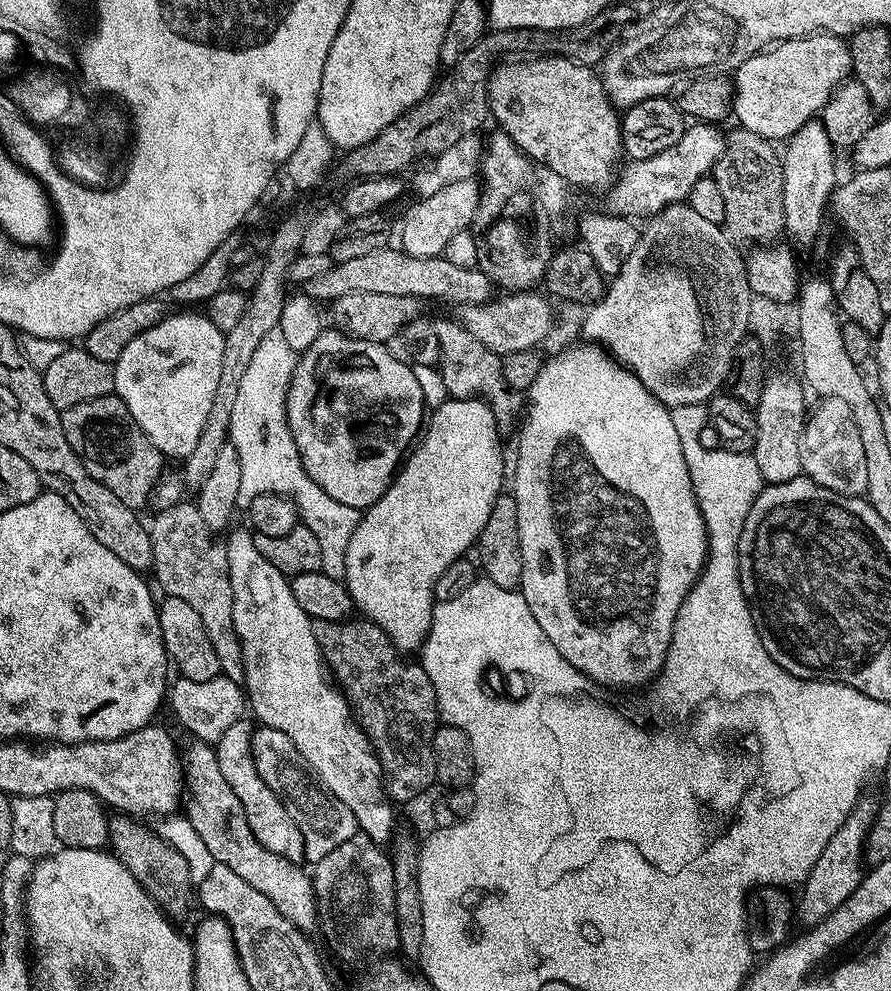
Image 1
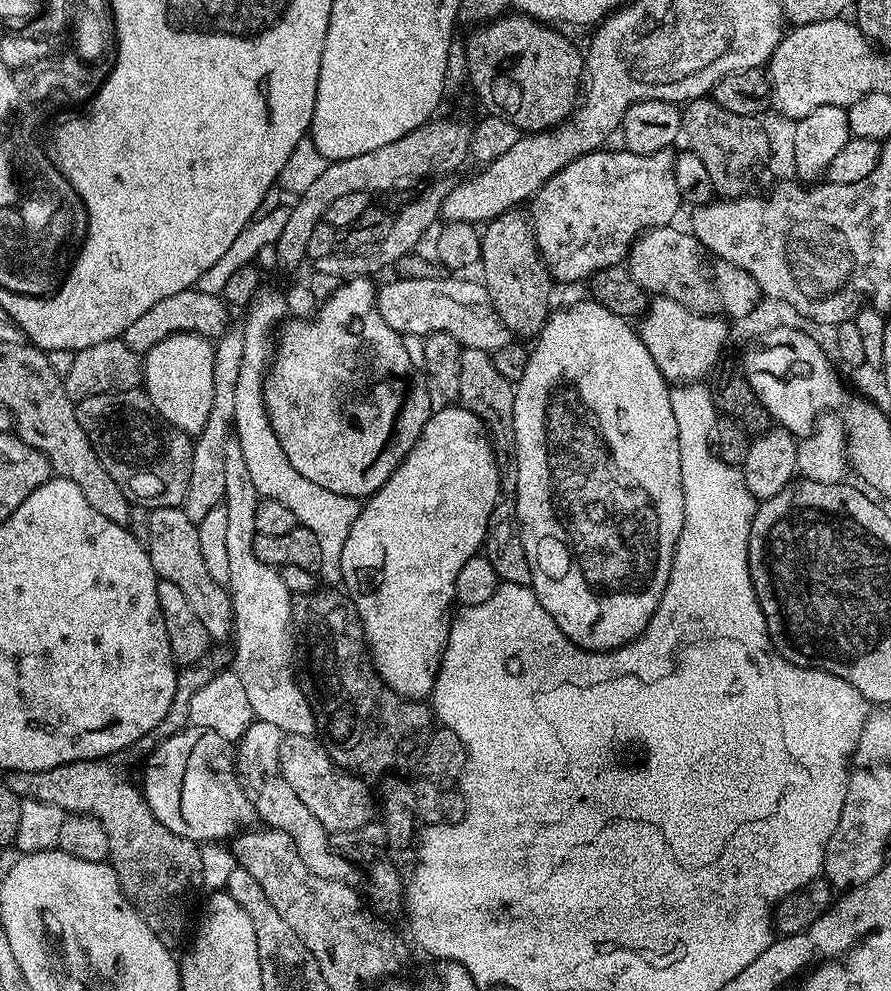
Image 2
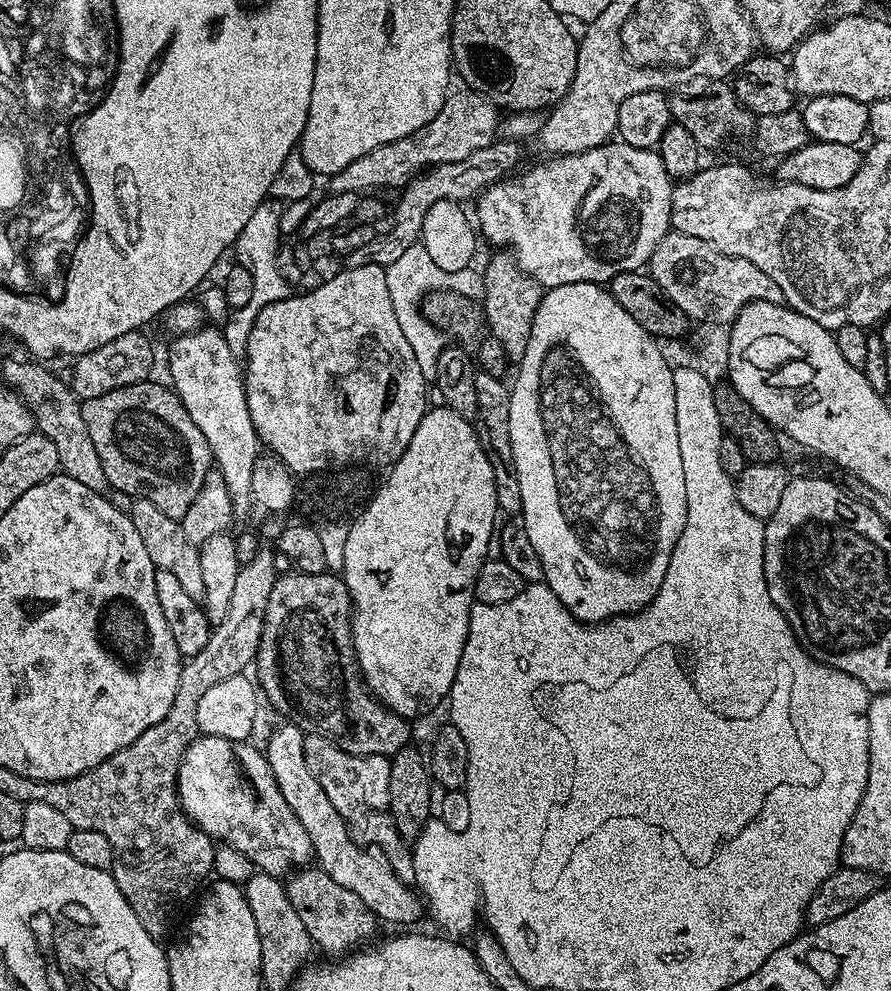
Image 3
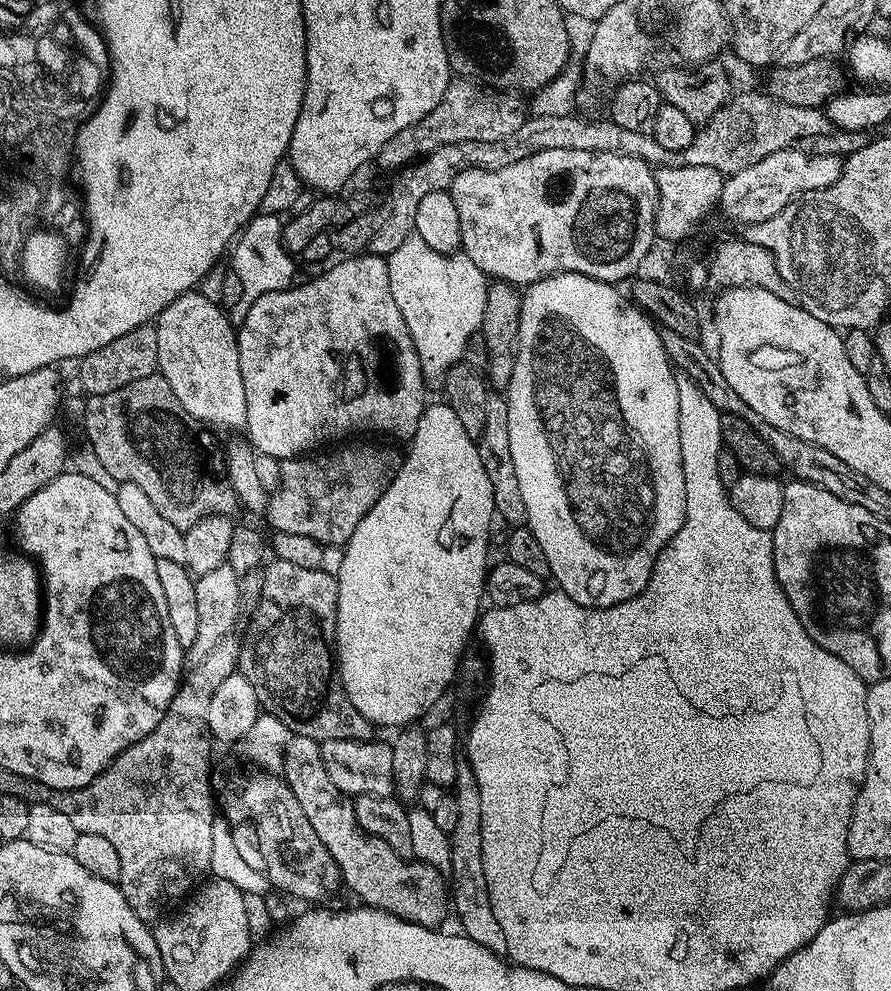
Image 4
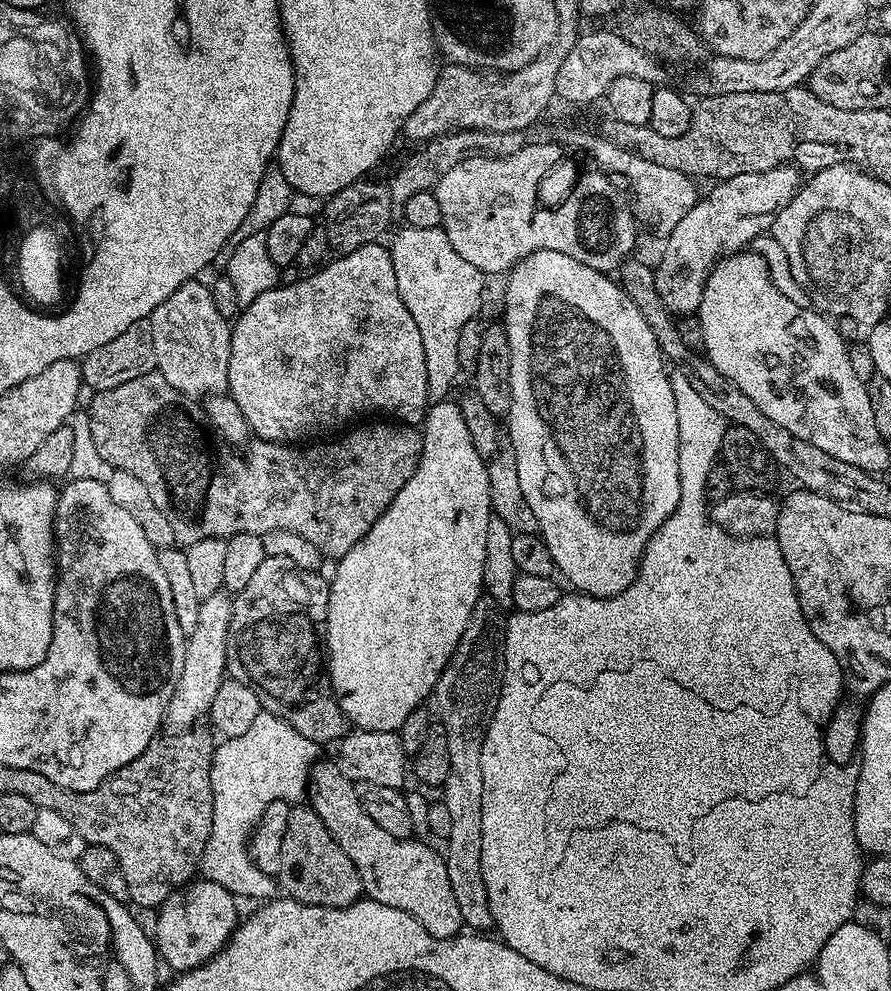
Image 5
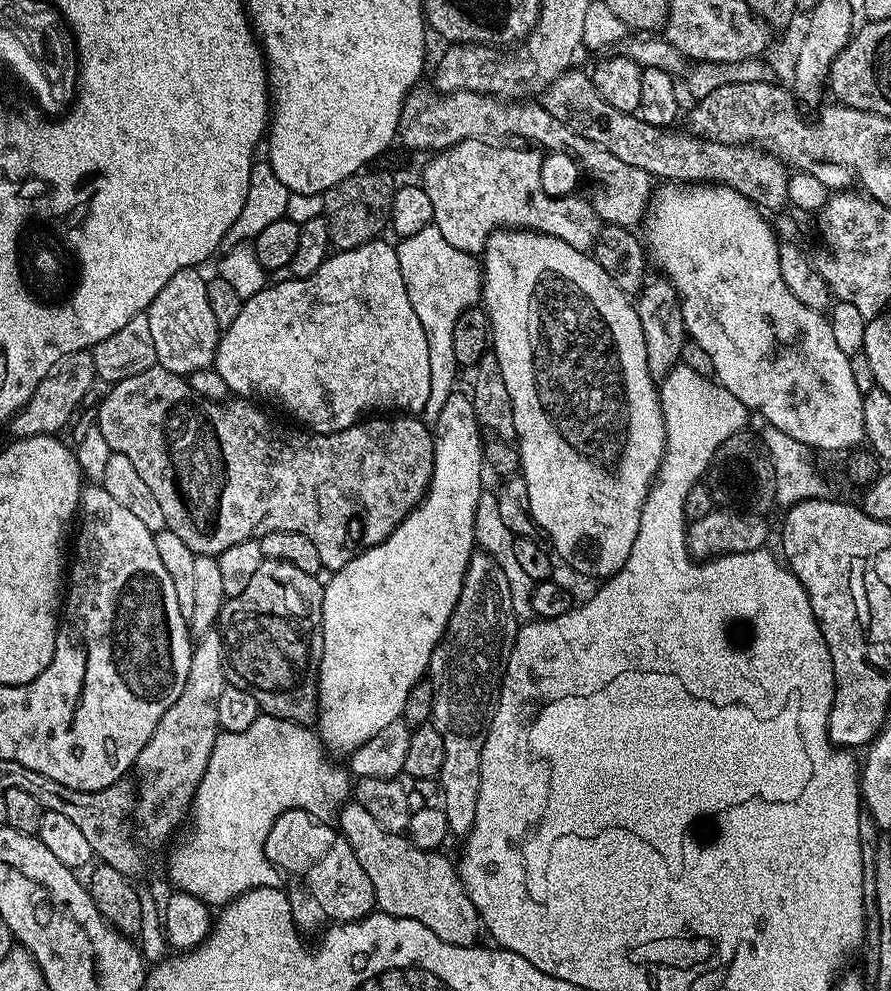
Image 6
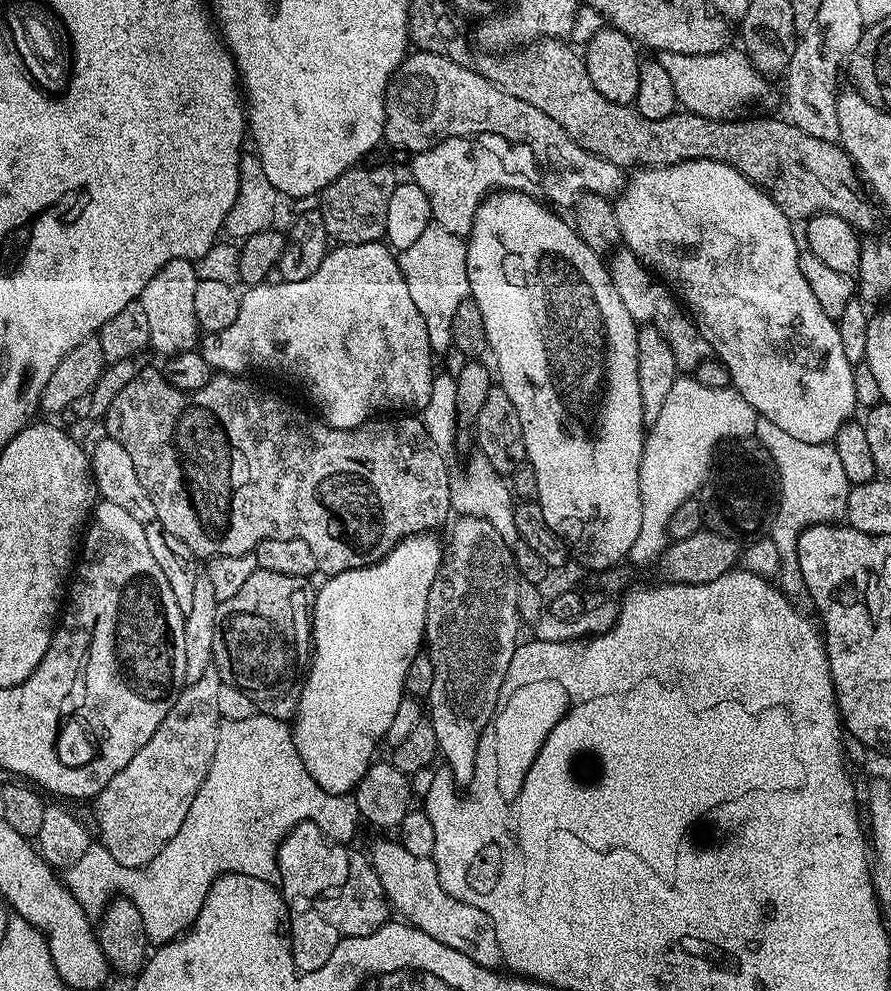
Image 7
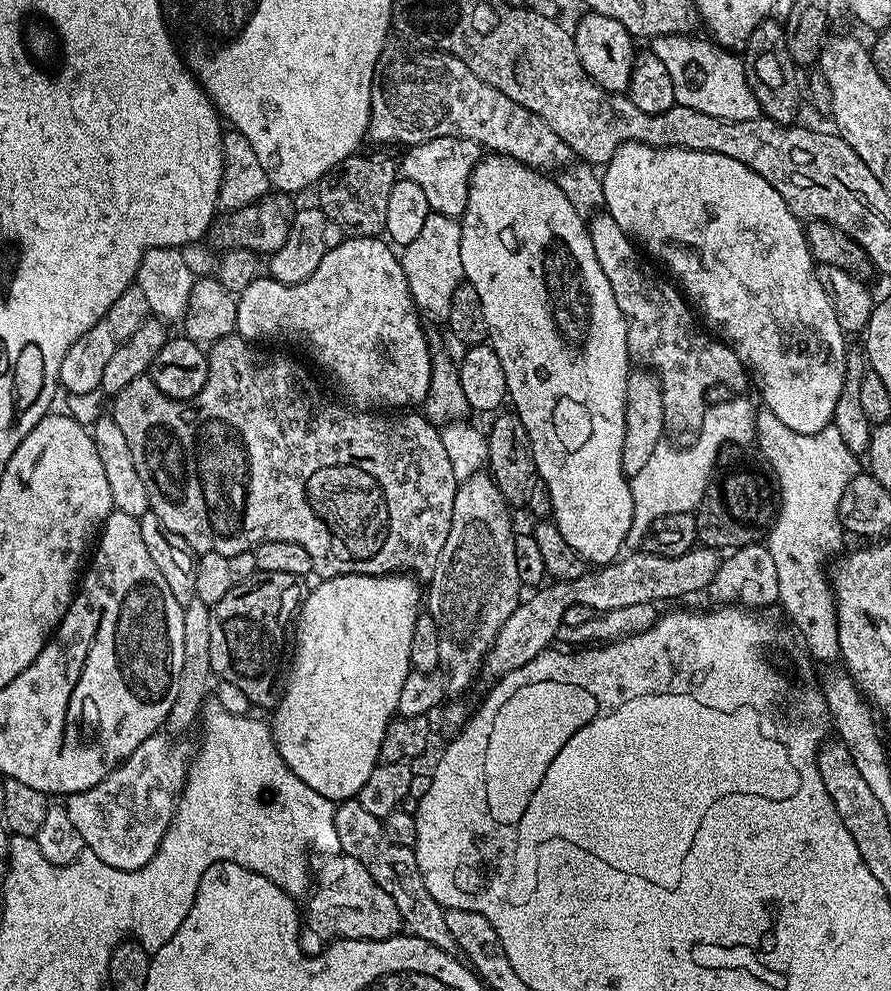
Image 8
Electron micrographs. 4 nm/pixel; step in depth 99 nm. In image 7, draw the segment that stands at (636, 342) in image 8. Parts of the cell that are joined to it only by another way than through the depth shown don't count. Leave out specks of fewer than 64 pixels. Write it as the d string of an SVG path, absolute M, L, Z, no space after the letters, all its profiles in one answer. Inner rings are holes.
M620 246L611 253L608 273L612 275L612 285L614 290L618 290L618 298L622 298L622 306L630 310L637 325L654 327L662 334L662 338L666 338L670 350L674 350L677 369L696 369L713 355L706 338L702 338L702 334L696 329L695 319L685 311L672 289L649 272L629 248Z

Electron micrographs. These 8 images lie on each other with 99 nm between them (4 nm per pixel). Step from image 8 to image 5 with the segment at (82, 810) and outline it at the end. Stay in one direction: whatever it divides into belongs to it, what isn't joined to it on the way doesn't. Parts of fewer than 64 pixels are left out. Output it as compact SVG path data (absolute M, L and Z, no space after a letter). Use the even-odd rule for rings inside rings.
M221 590L210 594L210 598L201 600L198 610L198 622L194 634L186 637L184 657L182 658L182 674L178 678L178 686L174 686L174 694L168 703L167 723L173 729L183 730L199 725L200 720L209 715L214 706L214 698L218 694L218 686L226 678L226 638L230 634L230 614L233 597Z

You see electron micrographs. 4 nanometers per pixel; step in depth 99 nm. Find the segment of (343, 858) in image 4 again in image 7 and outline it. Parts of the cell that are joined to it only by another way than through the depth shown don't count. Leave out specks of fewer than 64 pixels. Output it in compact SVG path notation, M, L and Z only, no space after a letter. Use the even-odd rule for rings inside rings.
M399 839L376 840L370 851L373 870L377 872L382 890L388 900L391 911L396 912L401 921L412 924L418 930L430 934L442 946L450 946L450 950L458 950L458 954L466 954L478 966L486 966L493 970L502 964L498 934L494 934L494 922L478 910L478 906L470 906L470 902L462 902L450 894L440 884L436 863L431 856L410 854Z

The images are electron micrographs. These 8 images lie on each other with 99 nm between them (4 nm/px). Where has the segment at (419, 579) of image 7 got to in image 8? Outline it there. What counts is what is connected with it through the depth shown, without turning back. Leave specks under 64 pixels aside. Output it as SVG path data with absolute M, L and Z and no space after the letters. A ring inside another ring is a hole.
M408 574L330 576L319 583L300 605L294 624L294 655L270 727L282 762L310 790L339 802L359 797L366 778L381 763L382 738L386 738L388 723L397 715L402 684L412 667L410 644L418 615L416 607L422 604L422 588Z

